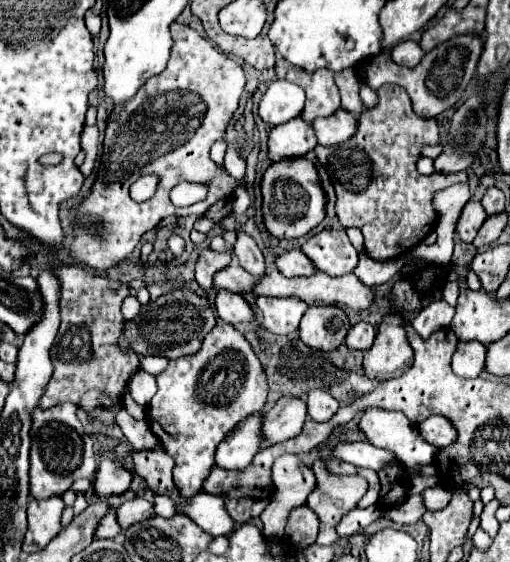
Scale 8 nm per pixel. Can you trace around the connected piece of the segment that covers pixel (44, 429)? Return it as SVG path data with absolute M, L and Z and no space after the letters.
M62 403L50 409L32 411L32 447L30 447L30 493L36 499L50 495L62 495L70 489L74 479L92 479L96 473L96 457L92 451L92 439L86 435L82 423L76 417L76 405Z

